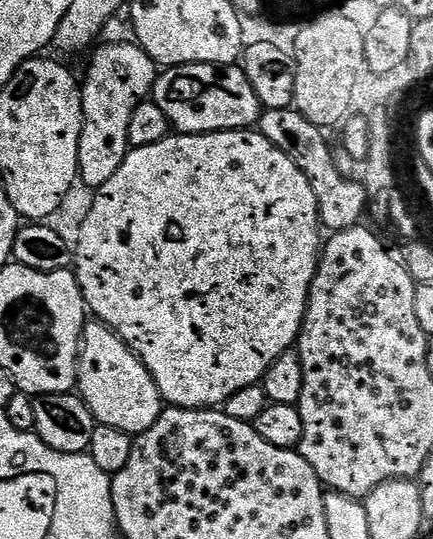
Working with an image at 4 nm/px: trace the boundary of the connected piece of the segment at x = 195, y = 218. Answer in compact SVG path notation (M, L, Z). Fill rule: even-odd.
M254 128L248 130L225 130L215 134L179 134L174 132L171 133L169 138L160 140L156 144L133 147L130 153L127 154L124 164L120 164L120 168L116 168L116 176L112 176L112 180L108 180L108 184L97 187L95 194L98 195L95 196L94 203L91 204L90 211L86 214L86 219L81 219L80 222L79 240L72 250L72 269L78 277L78 283L86 301L87 311L97 321L103 322L109 330L116 332L116 336L120 336L120 340L124 340L124 344L128 344L130 351L142 361L144 368L148 368L152 380L158 386L160 393L162 393L163 403L170 406L192 408L193 410L218 408L225 403L226 399L232 397L236 392L240 392L240 388L259 385L262 377L268 372L270 365L298 341L298 334L302 331L302 321L306 315L308 292L310 291L312 280L316 276L320 251L324 245L324 230L318 217L316 192L312 192L312 184L308 184L308 176L304 176L304 172L300 172L300 168L296 168L296 164L292 160L288 160L288 156L284 156L284 152L280 152L280 148L273 146L263 134L258 133L257 129Z

